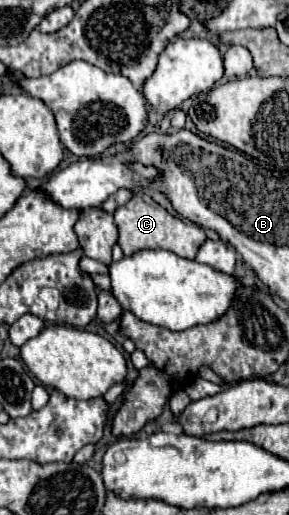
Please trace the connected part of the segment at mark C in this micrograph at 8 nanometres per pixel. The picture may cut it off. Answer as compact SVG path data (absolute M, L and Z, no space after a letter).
M134 193L132 199L114 211L114 223L118 227L118 245L124 255L132 255L140 249L166 249L184 259L194 259L200 245L206 241L204 231L190 221L182 221L180 217L170 215L164 207L154 203L144 193Z

